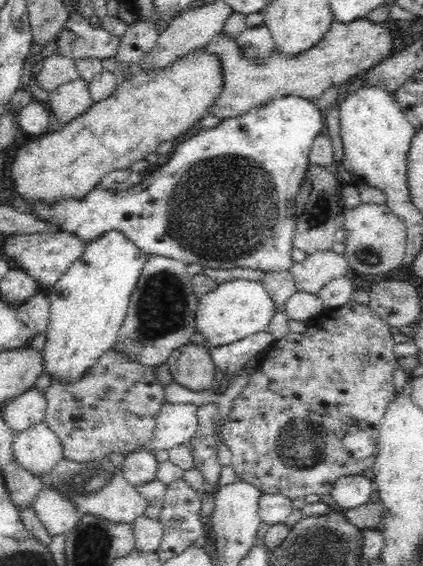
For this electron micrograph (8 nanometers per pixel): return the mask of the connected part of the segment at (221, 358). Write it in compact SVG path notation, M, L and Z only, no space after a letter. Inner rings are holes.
M267 330L258 331L246 338L227 345L210 347L209 354L220 369L230 379L242 373L242 368L251 357L262 355L277 339Z

